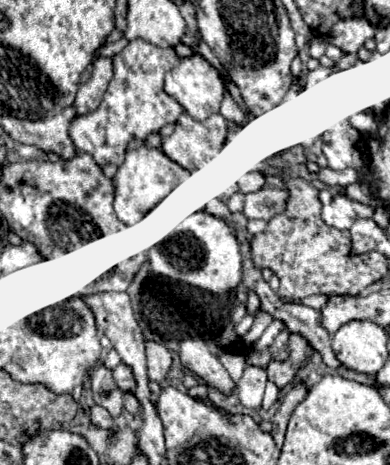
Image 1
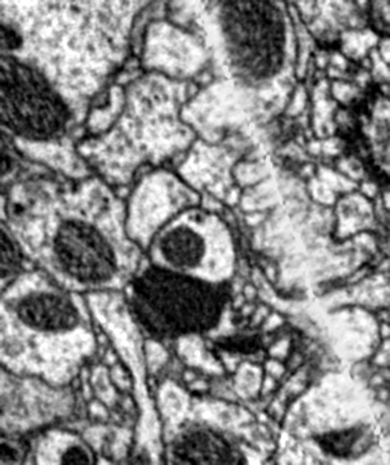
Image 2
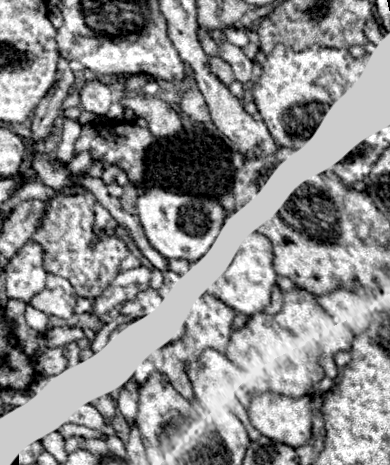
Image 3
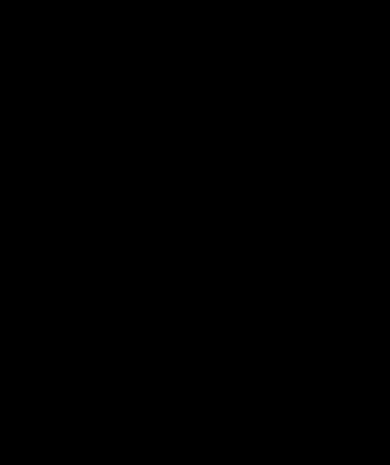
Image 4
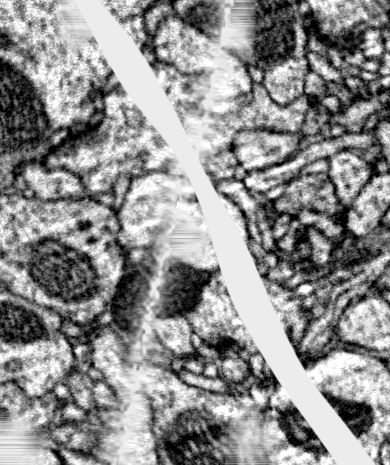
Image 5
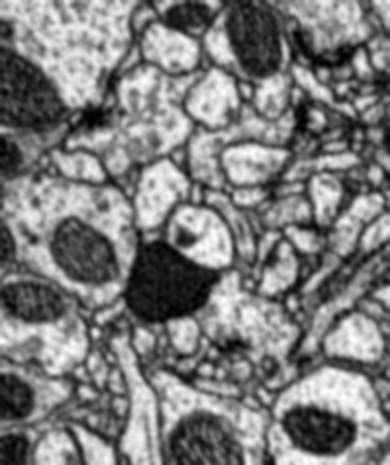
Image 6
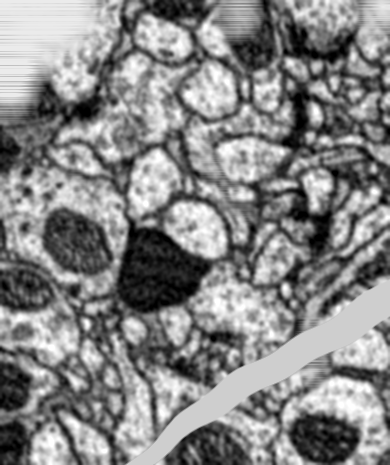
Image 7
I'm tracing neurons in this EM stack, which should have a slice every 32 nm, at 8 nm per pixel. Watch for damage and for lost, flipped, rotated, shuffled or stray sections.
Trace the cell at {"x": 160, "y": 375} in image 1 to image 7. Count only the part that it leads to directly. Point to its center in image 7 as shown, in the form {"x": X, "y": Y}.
{"x": 135, "y": 332}

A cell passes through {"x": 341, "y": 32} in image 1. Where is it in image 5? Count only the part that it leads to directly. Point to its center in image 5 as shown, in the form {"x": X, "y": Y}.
{"x": 372, "y": 41}

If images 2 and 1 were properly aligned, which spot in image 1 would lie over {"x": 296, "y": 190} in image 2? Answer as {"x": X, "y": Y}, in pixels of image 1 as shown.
{"x": 311, "y": 213}

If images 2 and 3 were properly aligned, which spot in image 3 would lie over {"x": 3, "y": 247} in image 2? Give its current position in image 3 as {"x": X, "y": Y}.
{"x": 388, "y": 200}

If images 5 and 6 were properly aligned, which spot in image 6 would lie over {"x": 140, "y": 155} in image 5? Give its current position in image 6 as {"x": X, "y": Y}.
{"x": 150, "y": 141}

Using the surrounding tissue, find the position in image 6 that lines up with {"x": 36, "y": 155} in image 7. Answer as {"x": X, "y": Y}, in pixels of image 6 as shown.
{"x": 42, "y": 163}

